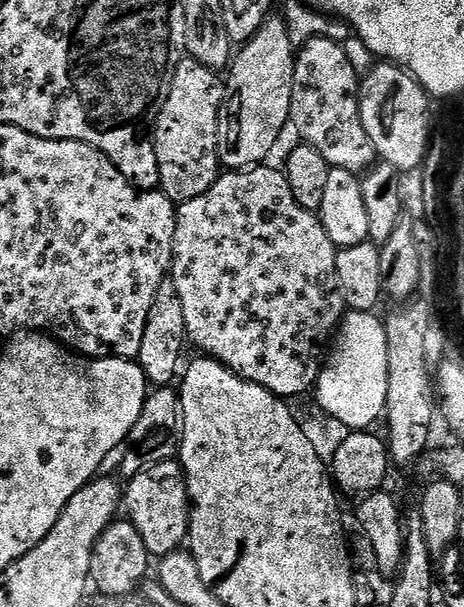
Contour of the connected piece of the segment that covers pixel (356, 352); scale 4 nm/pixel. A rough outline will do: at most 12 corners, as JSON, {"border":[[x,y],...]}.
{"border":[[345,312],[314,398],[348,431],[388,404],[388,344],[375,312]]}

